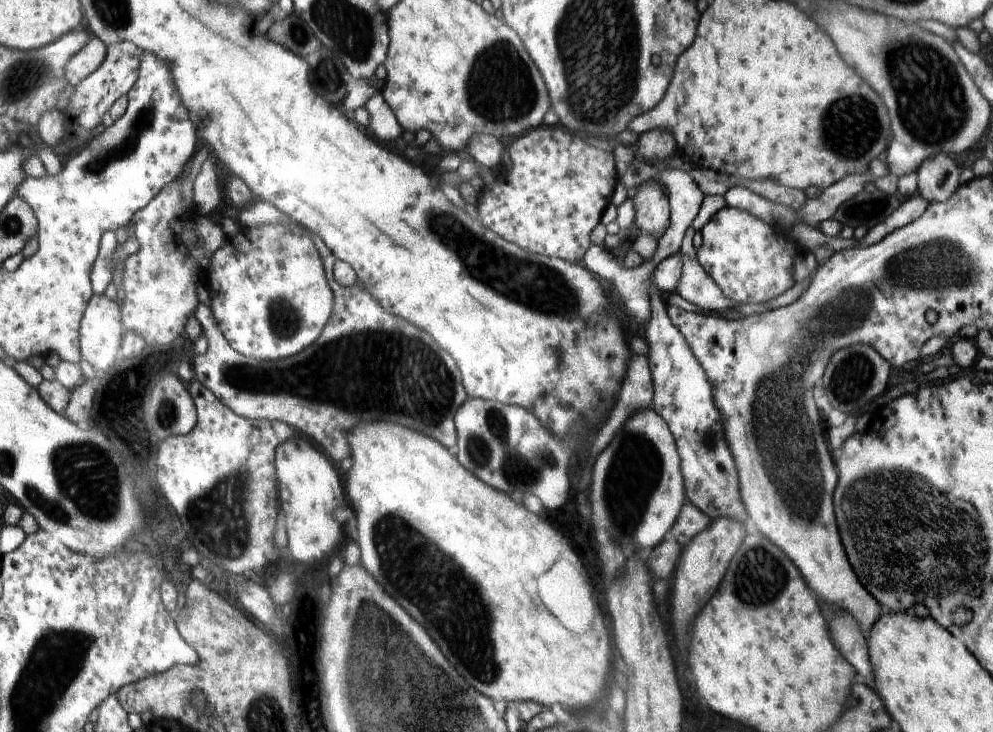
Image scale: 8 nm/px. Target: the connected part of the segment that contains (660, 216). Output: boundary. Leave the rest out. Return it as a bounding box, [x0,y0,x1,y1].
[632,180,670,238]

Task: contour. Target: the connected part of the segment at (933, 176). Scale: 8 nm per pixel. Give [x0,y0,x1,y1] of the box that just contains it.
[917,153,961,204]

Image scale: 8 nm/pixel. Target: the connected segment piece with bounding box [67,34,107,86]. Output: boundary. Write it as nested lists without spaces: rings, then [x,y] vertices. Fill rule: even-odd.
[[[91,34],[88,46],[83,48],[68,64],[67,79],[70,83],[79,85],[94,71],[106,58],[106,45],[96,36]]]

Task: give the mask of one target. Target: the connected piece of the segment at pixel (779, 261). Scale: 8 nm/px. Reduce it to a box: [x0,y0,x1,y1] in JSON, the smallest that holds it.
[697,206,801,304]

